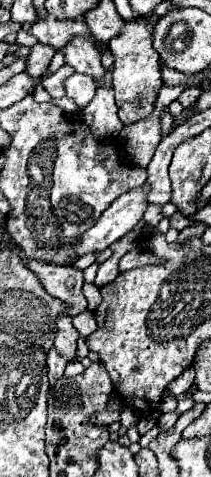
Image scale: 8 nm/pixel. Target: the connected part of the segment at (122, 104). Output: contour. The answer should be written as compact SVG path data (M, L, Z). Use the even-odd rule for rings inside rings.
M135 16L131 22L125 22L119 36L109 40L109 50L115 58L113 64L113 90L115 90L115 104L121 122L131 124L141 118L147 118L153 112L157 90L163 86L161 72L159 72L159 54L153 48L153 24L159 16Z

